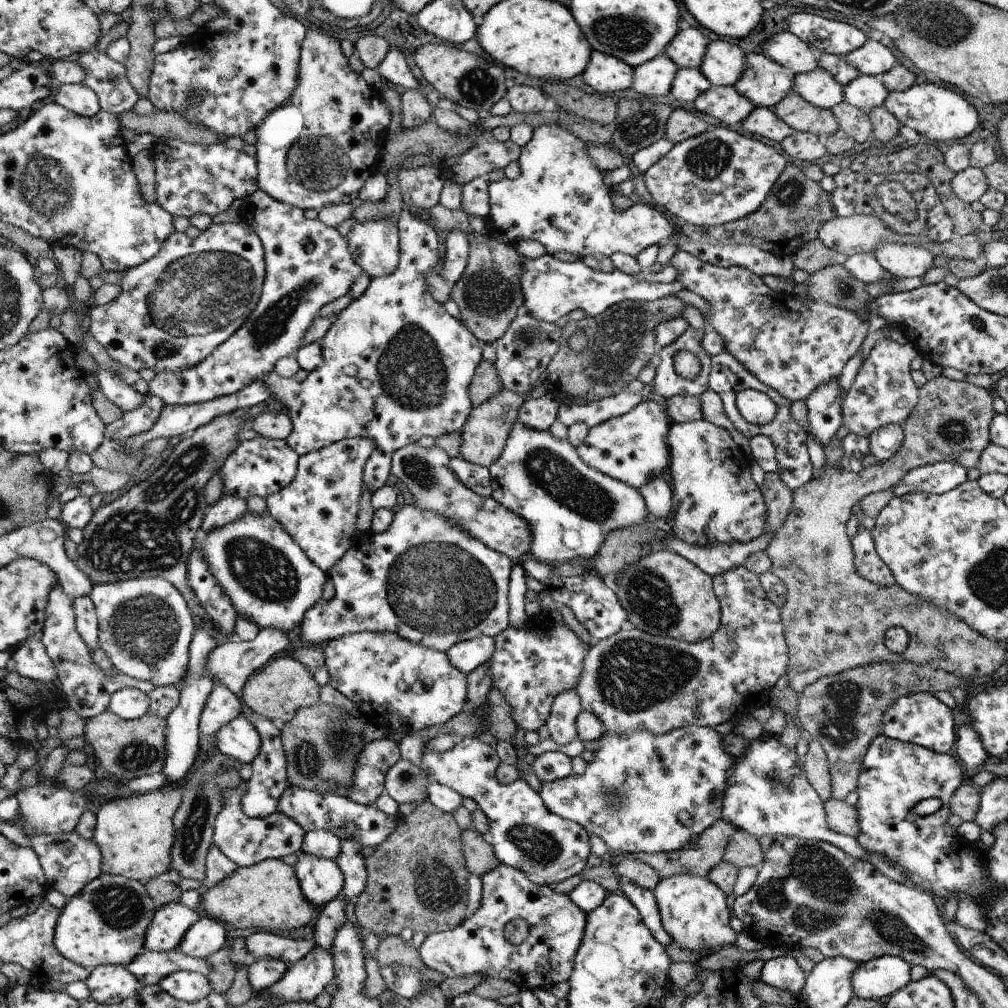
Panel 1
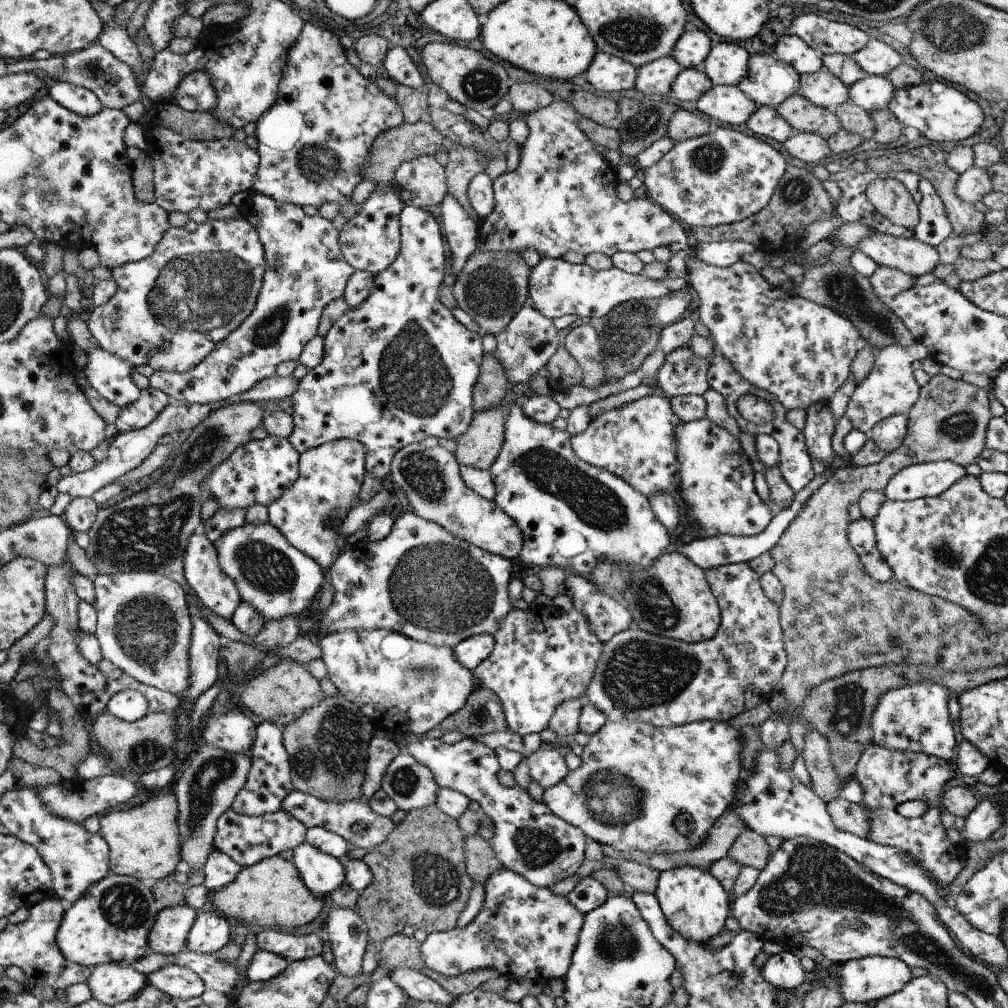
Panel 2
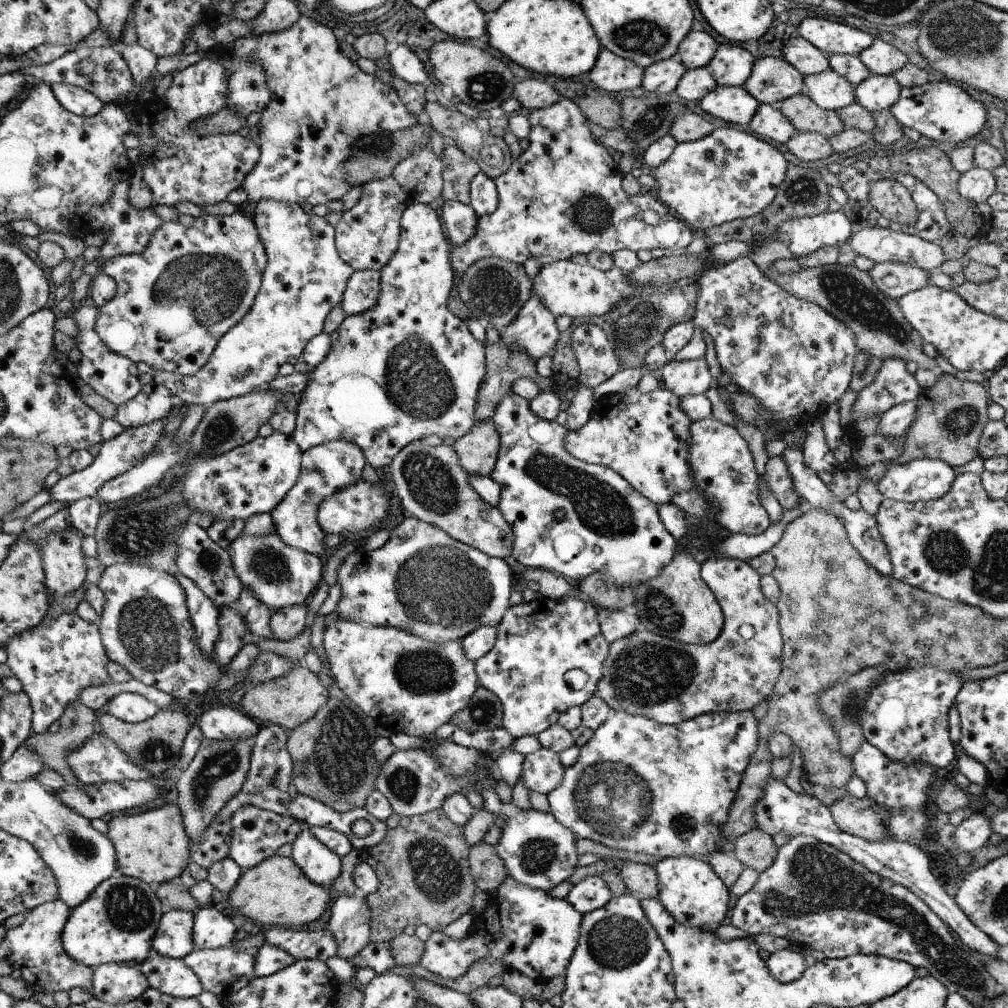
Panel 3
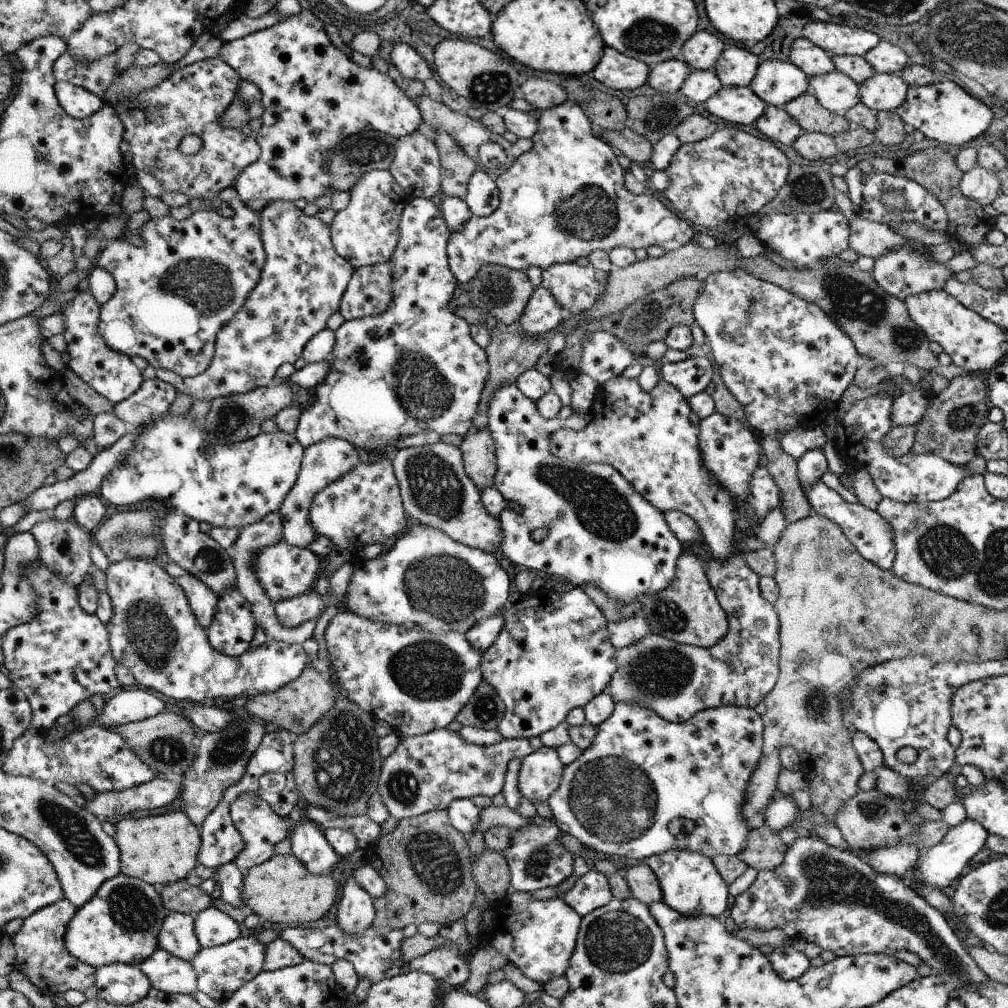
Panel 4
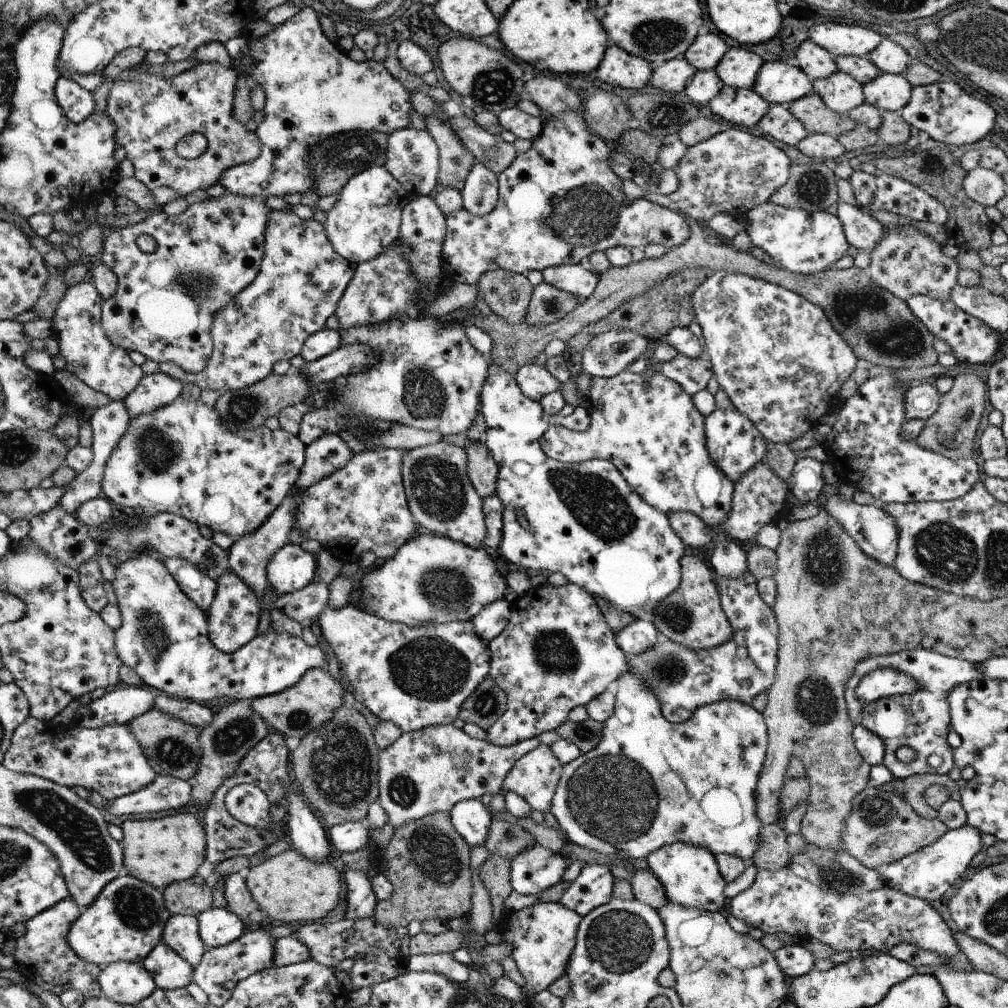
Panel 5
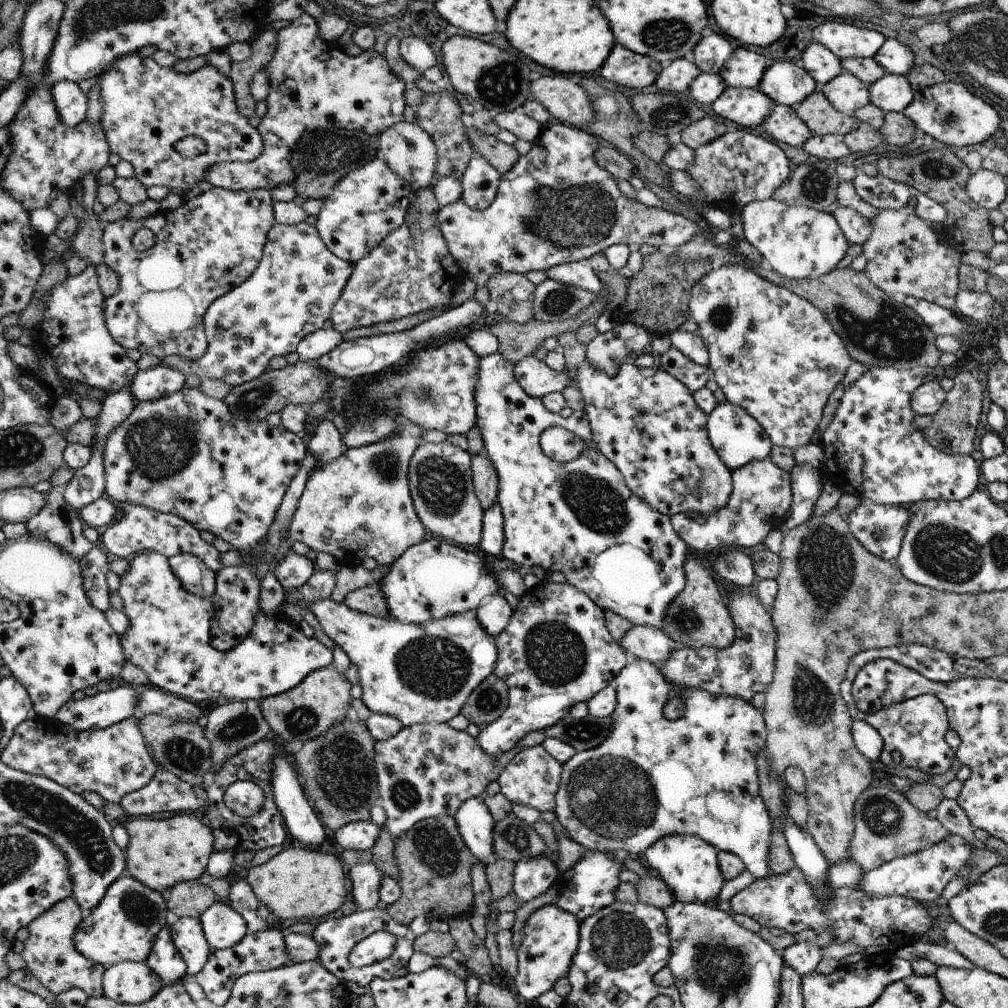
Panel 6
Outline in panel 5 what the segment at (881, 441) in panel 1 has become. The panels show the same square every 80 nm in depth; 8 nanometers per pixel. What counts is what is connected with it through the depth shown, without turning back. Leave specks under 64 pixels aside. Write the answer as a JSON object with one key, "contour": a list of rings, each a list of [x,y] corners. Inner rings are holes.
{"contour":[[[920,384],[903,394],[904,412],[907,420],[929,419],[937,411],[940,394],[932,384]]]}

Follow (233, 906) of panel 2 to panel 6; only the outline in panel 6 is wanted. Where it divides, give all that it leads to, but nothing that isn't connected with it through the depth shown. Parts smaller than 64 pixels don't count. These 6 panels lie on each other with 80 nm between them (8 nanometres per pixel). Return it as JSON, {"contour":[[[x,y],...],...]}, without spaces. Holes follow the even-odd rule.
{"contour":[[[308,847],[284,849],[266,863],[251,867],[244,879],[253,888],[257,899],[264,902],[270,912],[280,920],[307,921],[310,918],[322,918],[336,912],[346,898],[346,876],[338,858],[334,854],[322,854],[320,850]]]}

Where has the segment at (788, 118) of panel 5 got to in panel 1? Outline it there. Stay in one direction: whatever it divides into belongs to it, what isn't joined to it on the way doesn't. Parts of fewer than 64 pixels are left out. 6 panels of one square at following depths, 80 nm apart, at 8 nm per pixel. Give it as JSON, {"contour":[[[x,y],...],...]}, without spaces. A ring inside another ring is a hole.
{"contour":[[[756,107],[752,114],[741,123],[742,128],[749,135],[754,134],[754,136],[779,143],[794,132],[788,124],[776,116],[773,109],[766,107]]]}

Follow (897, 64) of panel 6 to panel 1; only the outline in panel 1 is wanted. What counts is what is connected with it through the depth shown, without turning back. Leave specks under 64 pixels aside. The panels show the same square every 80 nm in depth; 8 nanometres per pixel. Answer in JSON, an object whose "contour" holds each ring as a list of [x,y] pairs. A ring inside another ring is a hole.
{"contour":[[[868,39],[845,57],[860,75],[881,76],[898,63],[890,49],[874,39]]]}

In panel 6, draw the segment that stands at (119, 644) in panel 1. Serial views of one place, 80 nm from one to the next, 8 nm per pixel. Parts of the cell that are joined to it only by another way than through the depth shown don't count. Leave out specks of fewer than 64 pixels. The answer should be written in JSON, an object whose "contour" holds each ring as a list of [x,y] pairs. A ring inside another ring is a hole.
{"contour":[[[144,551],[129,559],[128,569],[119,576],[118,591],[123,600],[122,612],[129,620],[129,627],[120,635],[127,662],[146,673],[149,686],[174,693],[196,705],[216,698],[261,701],[297,687],[311,672],[326,668],[332,662],[332,651],[316,642],[314,637],[307,637],[297,622],[290,620],[282,609],[272,616],[266,616],[259,610],[255,625],[240,644],[229,651],[214,650],[211,644],[214,614],[211,598],[203,599],[187,590],[169,565],[169,557],[156,551]]]}

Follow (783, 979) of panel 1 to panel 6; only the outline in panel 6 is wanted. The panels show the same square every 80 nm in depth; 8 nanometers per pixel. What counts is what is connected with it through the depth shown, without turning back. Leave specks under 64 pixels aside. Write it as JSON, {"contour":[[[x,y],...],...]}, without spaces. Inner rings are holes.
{"contour":[[[805,941],[780,950],[783,964],[793,968],[800,976],[812,974],[823,959],[816,942]]]}

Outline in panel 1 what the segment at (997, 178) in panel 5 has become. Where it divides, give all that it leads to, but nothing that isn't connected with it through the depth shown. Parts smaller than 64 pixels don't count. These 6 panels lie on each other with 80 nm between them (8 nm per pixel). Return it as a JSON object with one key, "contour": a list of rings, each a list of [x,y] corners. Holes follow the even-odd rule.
{"contour":[[[966,167],[955,173],[950,181],[953,193],[964,202],[972,203],[989,189],[983,169],[978,167]]]}

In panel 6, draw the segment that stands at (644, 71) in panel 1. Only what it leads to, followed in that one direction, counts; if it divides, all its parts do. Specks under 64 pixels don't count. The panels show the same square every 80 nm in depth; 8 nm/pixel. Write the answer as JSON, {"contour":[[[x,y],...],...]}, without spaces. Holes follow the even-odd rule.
{"contour":[[[685,57],[673,60],[662,70],[655,80],[656,86],[662,92],[681,93],[688,90],[690,83],[701,73],[701,69]]]}

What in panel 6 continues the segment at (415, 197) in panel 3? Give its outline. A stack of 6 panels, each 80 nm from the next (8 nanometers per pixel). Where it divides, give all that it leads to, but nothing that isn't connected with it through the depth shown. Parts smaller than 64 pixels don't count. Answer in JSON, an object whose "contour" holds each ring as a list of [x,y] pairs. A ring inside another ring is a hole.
{"contour":[[[407,121],[395,124],[388,131],[379,134],[379,147],[382,158],[391,169],[412,186],[413,192],[431,188],[437,178],[437,148],[430,135],[417,124]]]}

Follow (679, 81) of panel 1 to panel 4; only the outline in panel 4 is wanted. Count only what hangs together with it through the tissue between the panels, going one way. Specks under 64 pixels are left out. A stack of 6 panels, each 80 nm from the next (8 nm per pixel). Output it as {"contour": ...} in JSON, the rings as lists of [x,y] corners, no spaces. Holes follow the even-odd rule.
{"contour":[[[711,69],[693,70],[688,76],[679,92],[682,93],[687,102],[698,104],[706,102],[713,94],[720,90],[722,84],[718,75]]]}

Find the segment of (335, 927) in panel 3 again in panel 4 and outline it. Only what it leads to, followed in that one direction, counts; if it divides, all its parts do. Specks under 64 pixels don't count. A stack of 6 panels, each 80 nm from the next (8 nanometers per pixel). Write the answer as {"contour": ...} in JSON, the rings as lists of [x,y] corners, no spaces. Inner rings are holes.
{"contour":[[[352,876],[342,884],[342,896],[336,906],[336,925],[349,935],[361,935],[376,918],[374,898]]]}

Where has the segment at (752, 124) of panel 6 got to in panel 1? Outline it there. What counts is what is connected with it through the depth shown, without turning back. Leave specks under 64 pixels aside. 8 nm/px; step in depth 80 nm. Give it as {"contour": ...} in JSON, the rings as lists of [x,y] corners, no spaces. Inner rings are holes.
{"contour":[[[711,85],[705,93],[696,97],[690,108],[706,112],[715,123],[722,122],[726,126],[732,126],[748,118],[756,106],[732,85]]]}

